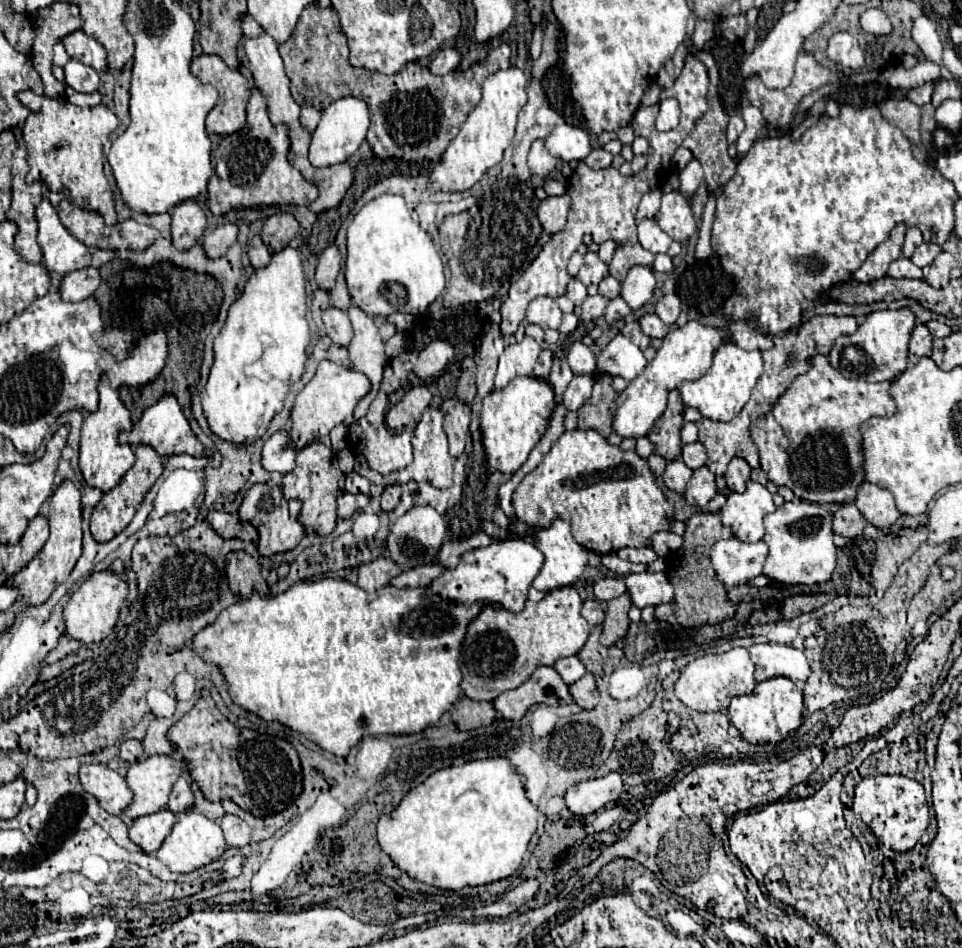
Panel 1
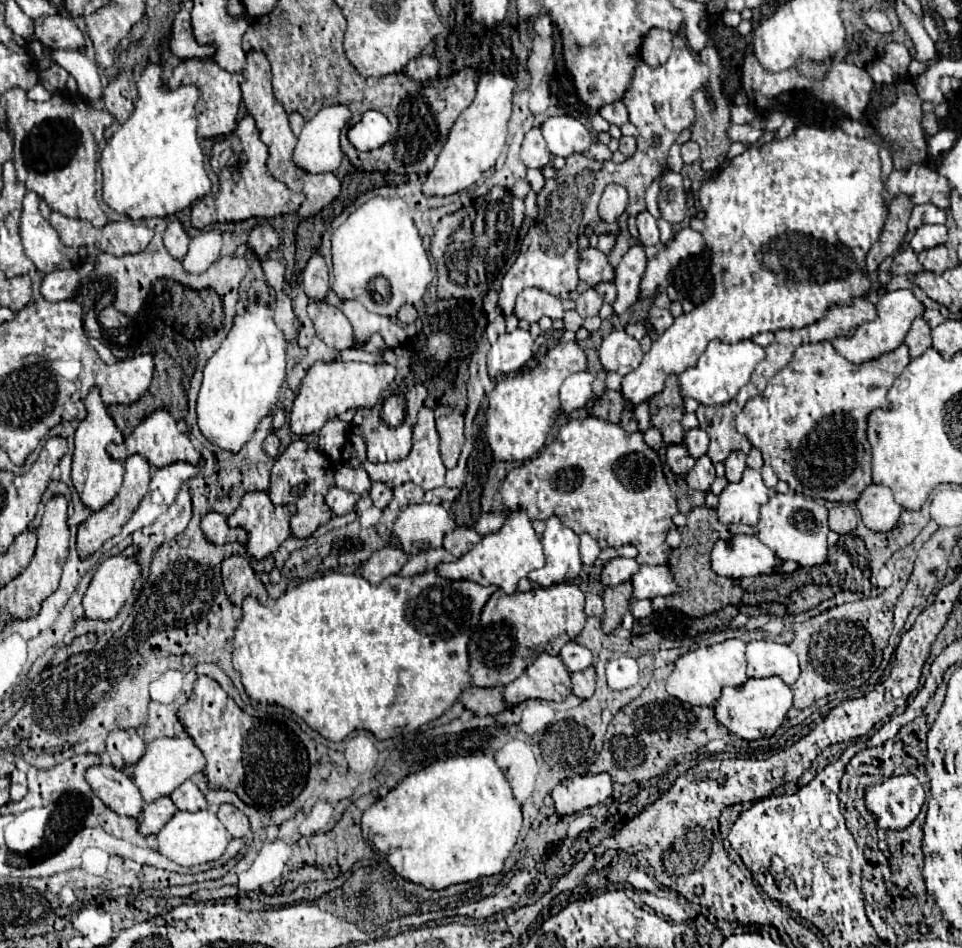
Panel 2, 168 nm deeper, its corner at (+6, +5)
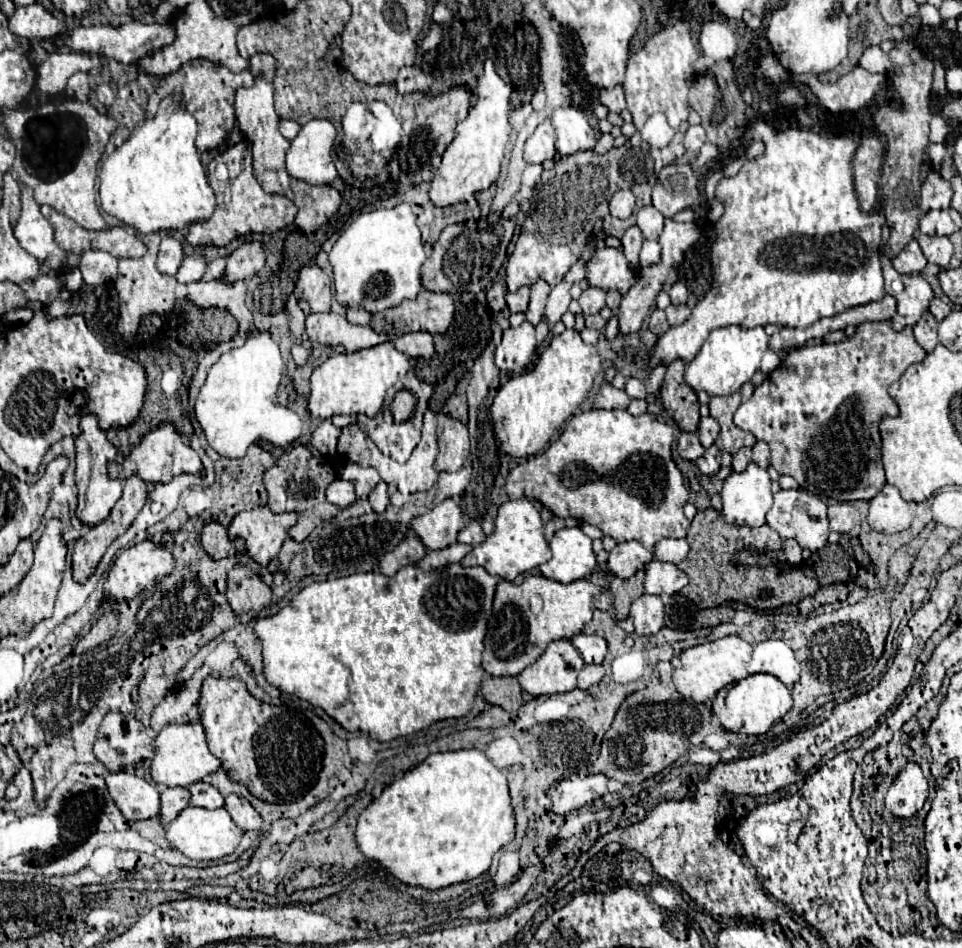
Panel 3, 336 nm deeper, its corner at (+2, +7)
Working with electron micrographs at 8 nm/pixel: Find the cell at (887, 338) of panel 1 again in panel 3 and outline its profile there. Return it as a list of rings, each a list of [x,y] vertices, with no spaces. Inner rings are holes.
[[[882,227],[882,241],[880,246],[880,260],[883,264],[883,276],[885,276],[885,292],[897,300],[897,312],[891,318],[893,330],[903,330],[907,326],[915,326],[923,312],[927,312],[929,302],[933,300],[933,290],[929,282],[921,274],[899,274],[893,270],[891,260],[883,256],[883,248],[890,236],[889,227]]]

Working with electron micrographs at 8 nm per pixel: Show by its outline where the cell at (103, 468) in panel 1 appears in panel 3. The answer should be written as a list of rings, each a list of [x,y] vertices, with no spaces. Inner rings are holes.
[[[95,414],[81,416],[79,428],[81,428],[81,434],[75,438],[75,481],[78,488],[78,505],[75,514],[79,516],[81,522],[95,526],[109,516],[111,508],[121,498],[123,484],[117,478],[115,480],[109,478],[107,462],[109,460],[123,460],[123,454],[115,444],[111,444],[107,440],[105,430],[99,426],[99,418]]]

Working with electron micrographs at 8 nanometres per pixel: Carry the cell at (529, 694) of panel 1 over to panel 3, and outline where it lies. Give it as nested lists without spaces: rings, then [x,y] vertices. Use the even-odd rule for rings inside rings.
[[[557,640],[547,646],[543,656],[519,674],[519,686],[529,696],[571,692],[577,688],[577,674],[583,660],[571,640]]]

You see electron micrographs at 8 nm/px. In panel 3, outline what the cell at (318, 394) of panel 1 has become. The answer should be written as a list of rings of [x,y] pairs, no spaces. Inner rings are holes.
[[[379,344],[375,348],[359,350],[353,354],[329,356],[311,374],[311,392],[307,412],[311,418],[333,418],[337,414],[365,414],[373,418],[383,404],[387,388],[407,374],[409,362],[403,352],[395,352],[393,344]]]

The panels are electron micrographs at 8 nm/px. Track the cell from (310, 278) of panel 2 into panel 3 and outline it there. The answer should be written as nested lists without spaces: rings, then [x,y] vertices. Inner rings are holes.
[[[317,264],[303,266],[297,286],[303,290],[303,300],[309,304],[309,312],[327,312],[331,302],[331,278]]]

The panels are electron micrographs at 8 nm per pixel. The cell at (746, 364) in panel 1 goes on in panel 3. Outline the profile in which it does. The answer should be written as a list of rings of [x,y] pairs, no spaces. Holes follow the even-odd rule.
[[[725,326],[713,330],[705,340],[701,352],[695,356],[695,360],[687,364],[685,382],[695,392],[703,390],[709,396],[729,396],[737,392],[761,368],[761,358],[767,352],[767,340],[769,336],[761,326],[751,330],[739,326]]]

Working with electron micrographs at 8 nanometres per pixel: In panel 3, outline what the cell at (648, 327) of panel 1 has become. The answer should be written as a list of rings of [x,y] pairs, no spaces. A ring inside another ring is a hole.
[[[671,304],[671,306],[665,308],[665,314],[667,314],[669,326],[677,326],[677,324],[683,324],[687,320],[687,316],[691,314],[691,310],[685,304],[681,304],[681,306],[673,306]]]

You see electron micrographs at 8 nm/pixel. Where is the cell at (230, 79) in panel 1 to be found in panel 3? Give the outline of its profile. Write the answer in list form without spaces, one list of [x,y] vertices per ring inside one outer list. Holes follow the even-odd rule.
[[[195,59],[187,64],[183,64],[177,72],[173,72],[164,77],[155,90],[149,97],[147,106],[147,116],[156,114],[159,103],[168,95],[173,95],[175,92],[183,92],[183,104],[185,108],[195,116],[197,124],[199,124],[199,134],[197,134],[197,148],[199,150],[211,150],[217,148],[225,136],[231,132],[231,128],[235,126],[235,92],[241,86],[241,76],[231,72],[229,68],[215,64],[211,60]]]

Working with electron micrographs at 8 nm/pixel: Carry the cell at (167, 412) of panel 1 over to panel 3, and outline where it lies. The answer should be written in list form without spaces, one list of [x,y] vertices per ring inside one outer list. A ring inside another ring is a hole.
[[[165,422],[165,424],[159,424],[159,426],[151,428],[143,436],[139,446],[135,446],[131,450],[131,454],[121,464],[111,462],[109,466],[111,466],[111,472],[115,472],[113,474],[115,478],[127,478],[131,474],[137,474],[145,482],[167,482],[167,480],[171,480],[171,476],[177,476],[177,474],[183,474],[183,472],[201,474],[201,470],[203,470],[199,454],[189,444],[185,444],[183,436],[175,430],[175,426],[171,422]]]

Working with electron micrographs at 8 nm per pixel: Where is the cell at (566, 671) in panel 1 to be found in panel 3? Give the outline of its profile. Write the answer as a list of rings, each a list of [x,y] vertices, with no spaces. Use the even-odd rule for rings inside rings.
[[[577,634],[573,640],[573,646],[579,650],[581,658],[585,664],[601,664],[605,654],[607,654],[607,644],[599,636],[587,636],[587,634]]]

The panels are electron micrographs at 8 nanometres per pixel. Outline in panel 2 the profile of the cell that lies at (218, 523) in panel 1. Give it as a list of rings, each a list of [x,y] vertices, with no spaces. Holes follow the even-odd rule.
[[[209,512],[207,516],[201,518],[201,530],[205,534],[205,538],[217,546],[231,542],[231,528],[227,526],[225,516],[217,514],[217,512]]]

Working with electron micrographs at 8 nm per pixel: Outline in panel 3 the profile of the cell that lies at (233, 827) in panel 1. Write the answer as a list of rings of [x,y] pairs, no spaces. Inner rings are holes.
[[[229,794],[225,798],[225,810],[229,812],[231,820],[241,828],[241,830],[259,830],[263,826],[263,820],[259,812],[241,796]]]

